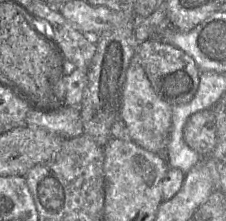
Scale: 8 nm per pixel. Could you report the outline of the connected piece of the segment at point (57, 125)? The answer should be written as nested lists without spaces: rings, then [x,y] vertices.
[[[63,105],[58,111],[50,114],[29,109],[25,118],[25,125],[46,129],[63,138],[73,138],[83,134],[78,107]]]

